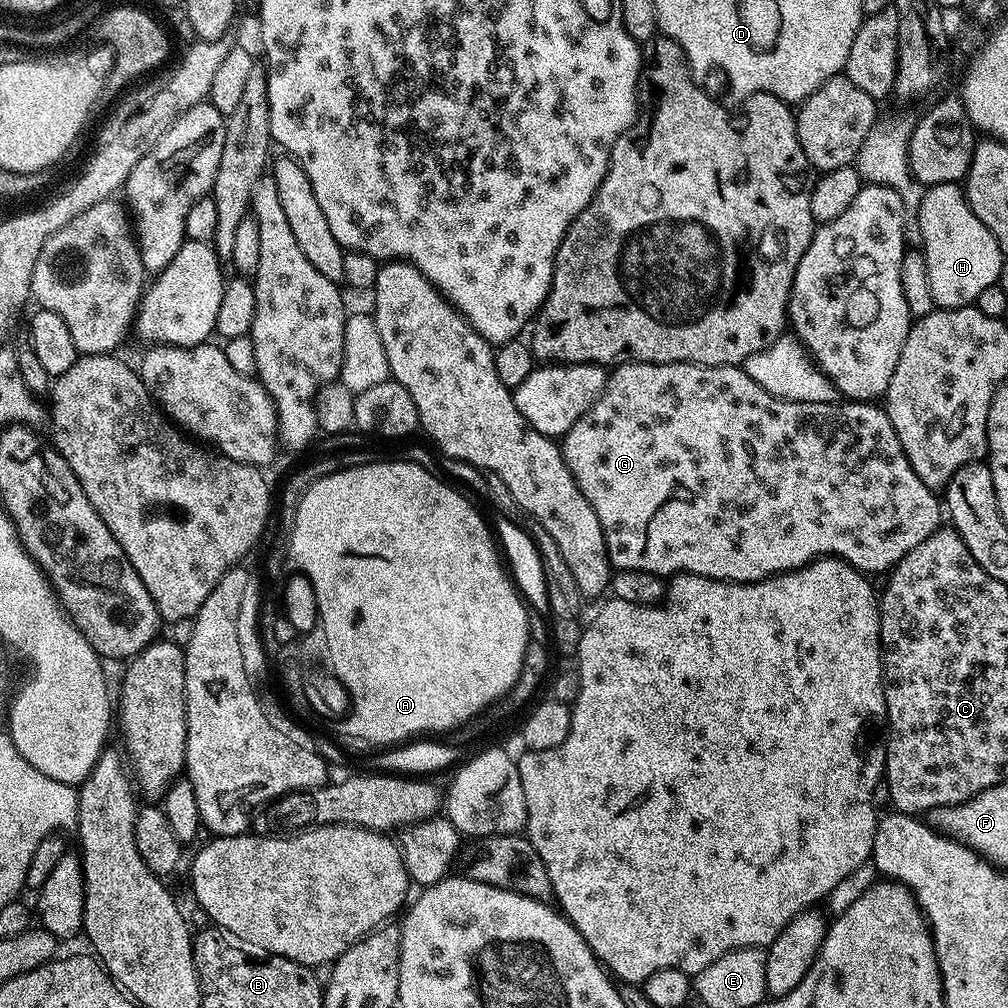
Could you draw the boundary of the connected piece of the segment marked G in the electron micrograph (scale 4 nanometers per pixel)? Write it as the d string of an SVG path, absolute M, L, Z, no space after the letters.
M620 362L615 365L607 373L602 391L595 397L588 408L572 425L569 426L567 432L562 436L562 455L564 462L568 467L570 474L578 490L582 490L582 494L586 498L586 502L590 502L590 506L594 506L594 514L598 514L598 522L602 522L602 530L604 531L604 541L608 547L608 559L612 561L613 569L621 568L636 569L639 572L646 572L653 577L671 575L673 572L694 572L700 576L709 576L712 579L727 579L738 582L750 582L766 575L775 573L779 570L788 570L791 568L803 567L808 561L814 557L823 554L833 554L847 561L852 567L865 574L871 572L887 573L899 560L906 554L910 554L910 550L914 550L914 546L918 546L922 542L926 542L926 538L930 538L930 534L934 534L937 528L942 524L942 504L936 501L937 493L933 489L928 488L922 482L922 478L918 478L918 474L914 474L914 466L910 466L910 462L906 458L906 454L902 450L902 442L898 442L898 434L894 434L894 426L890 426L890 418L887 411L883 407L875 408L875 403L872 402L798 402L797 400L783 400L774 394L770 394L766 390L762 390L762 386L758 386L758 382L754 382L754 378L750 378L744 373L743 367L729 366L727 368L707 368L701 364L637 364L635 362Z

